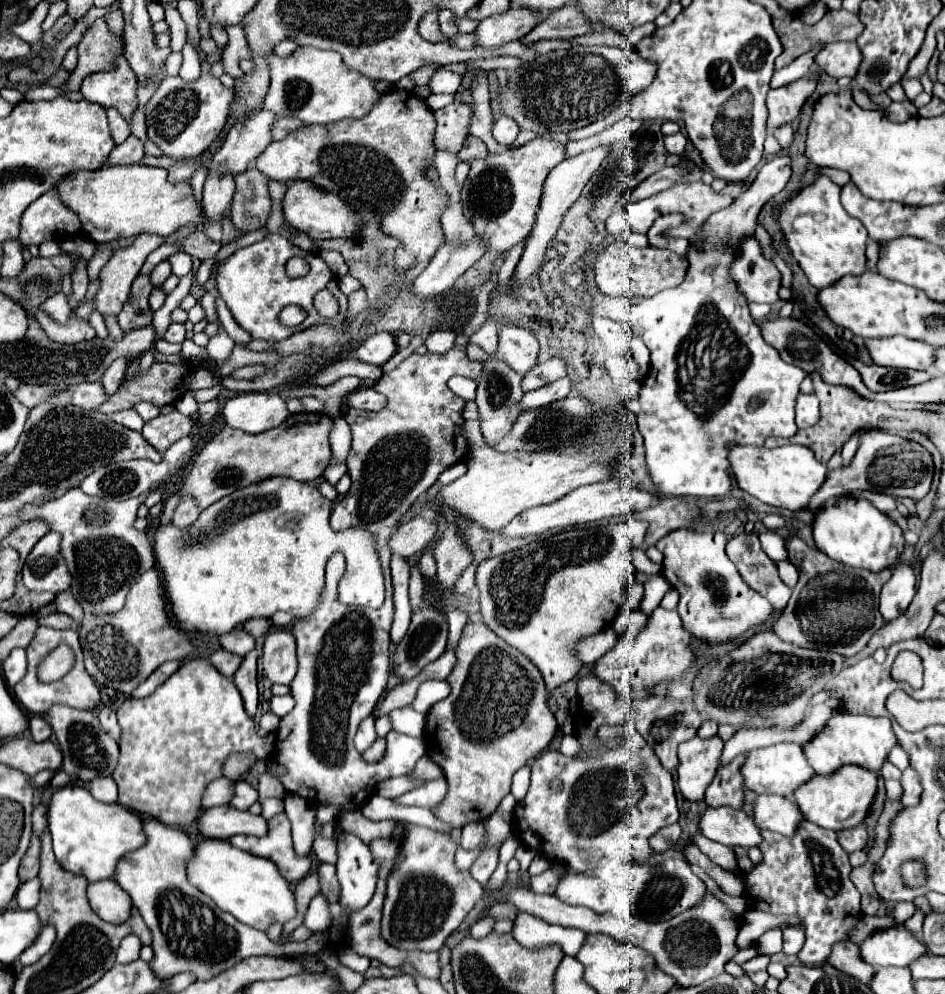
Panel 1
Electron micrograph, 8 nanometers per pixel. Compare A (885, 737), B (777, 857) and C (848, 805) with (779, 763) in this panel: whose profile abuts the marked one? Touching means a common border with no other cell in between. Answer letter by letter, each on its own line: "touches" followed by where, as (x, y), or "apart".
A: touches (808, 761)
B: apart
C: touches (803, 784)

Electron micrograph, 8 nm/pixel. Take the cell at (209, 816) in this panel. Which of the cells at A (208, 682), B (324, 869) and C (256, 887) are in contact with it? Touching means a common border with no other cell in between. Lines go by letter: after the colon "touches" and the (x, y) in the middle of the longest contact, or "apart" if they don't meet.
A: touches (198, 816)
B: apart
C: touches (214, 838)

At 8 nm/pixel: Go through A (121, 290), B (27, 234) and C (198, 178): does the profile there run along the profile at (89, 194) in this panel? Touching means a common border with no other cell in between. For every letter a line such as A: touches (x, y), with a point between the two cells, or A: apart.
A: touches (151, 233)
B: touches (70, 208)
C: touches (193, 192)

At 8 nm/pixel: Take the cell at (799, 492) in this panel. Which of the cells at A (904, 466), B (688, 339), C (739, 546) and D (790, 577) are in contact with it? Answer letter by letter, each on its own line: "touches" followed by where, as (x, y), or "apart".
A: touches (818, 490)
B: touches (730, 459)
C: apart
D: apart

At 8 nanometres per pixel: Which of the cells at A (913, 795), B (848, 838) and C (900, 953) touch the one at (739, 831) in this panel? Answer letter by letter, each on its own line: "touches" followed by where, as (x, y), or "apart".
A: apart
B: apart
C: apart

